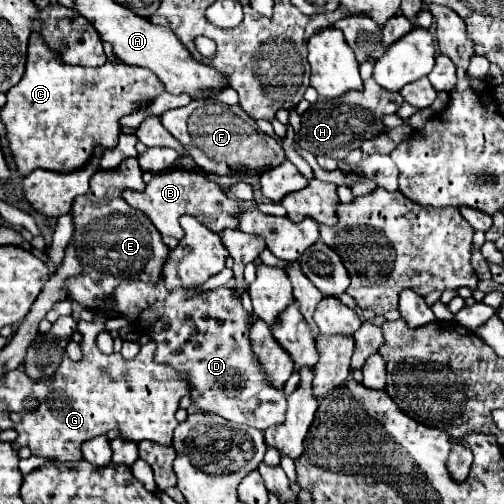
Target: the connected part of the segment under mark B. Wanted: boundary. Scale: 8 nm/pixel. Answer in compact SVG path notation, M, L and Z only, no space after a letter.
M173 169L167 173L153 175L153 179L147 183L147 187L143 191L125 189L123 199L131 207L143 211L151 219L151 223L159 229L161 235L169 235L175 239L183 237L183 229L179 225L179 217L183 213L197 217L199 223L203 223L205 227L209 227L215 233L227 229L227 227L231 227L231 229L237 227L235 221L231 221L231 213L235 213L235 209L239 209L237 201L229 199L217 183L207 181L203 175L193 173L193 171L185 171L185 169Z

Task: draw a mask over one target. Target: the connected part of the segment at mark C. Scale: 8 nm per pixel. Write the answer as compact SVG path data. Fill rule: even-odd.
M33 31L29 39L27 51L27 65L21 81L7 91L7 103L1 109L3 123L7 125L7 139L15 163L23 175L31 173L33 169L49 169L49 171L71 171L79 169L87 157L91 157L91 147L101 143L103 149L113 149L115 141L121 133L119 119L131 115L149 105L151 99L161 95L165 85L155 77L155 73L139 66L131 66L117 60L107 60L101 67L81 67L81 65L67 65L63 63L61 55L55 49L49 49L45 39Z

